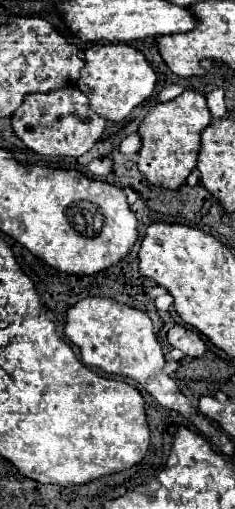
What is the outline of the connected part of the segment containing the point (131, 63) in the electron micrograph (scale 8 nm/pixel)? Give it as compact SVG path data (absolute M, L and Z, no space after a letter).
M94 44L84 52L86 68L78 78L78 90L88 96L90 106L108 120L126 118L156 88L156 74L146 56L130 44Z

